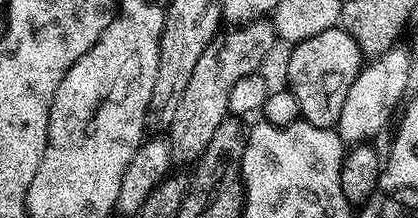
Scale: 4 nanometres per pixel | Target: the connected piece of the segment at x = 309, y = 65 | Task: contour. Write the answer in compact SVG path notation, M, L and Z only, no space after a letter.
M339 26L326 29L326 33L318 33L306 41L295 44L288 55L288 83L287 90L298 97L298 109L300 110L300 119L305 123L315 127L335 128L342 117L342 105L346 101L346 93L350 93L350 85L358 77L362 66L362 56L354 37L346 33Z

